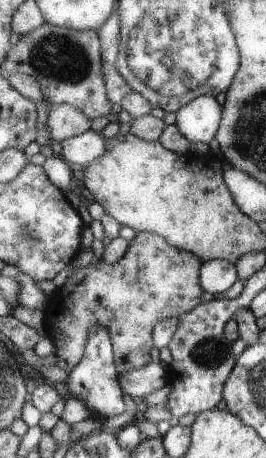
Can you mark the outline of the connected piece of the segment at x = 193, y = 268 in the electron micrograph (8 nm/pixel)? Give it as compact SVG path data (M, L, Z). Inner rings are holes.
M136 232L135 237L129 240L125 254L116 263L107 264L103 262L103 260L92 259L87 267L74 268L68 275L65 283L47 297L47 303L44 305L44 307L42 307L42 312L45 314L47 325L47 333L45 333L45 335L47 335L47 337L53 341L53 352L58 359L56 365L69 373L77 364L81 363L82 357L85 355L86 345L89 343L90 329L94 328L95 326L103 326L109 330L110 337L113 341L114 362L118 369L118 373L124 374L125 372L131 372L138 370L139 368L145 368L146 365L149 365L149 351L153 349L154 343L151 343L151 331L154 331L155 324L157 324L158 321L166 320L167 318L172 318L175 320L179 316L189 313L192 309L195 309L197 305L203 303L201 301L201 295L203 295L204 289L198 281L202 264L203 261L197 257L197 255L177 249L159 234Z

